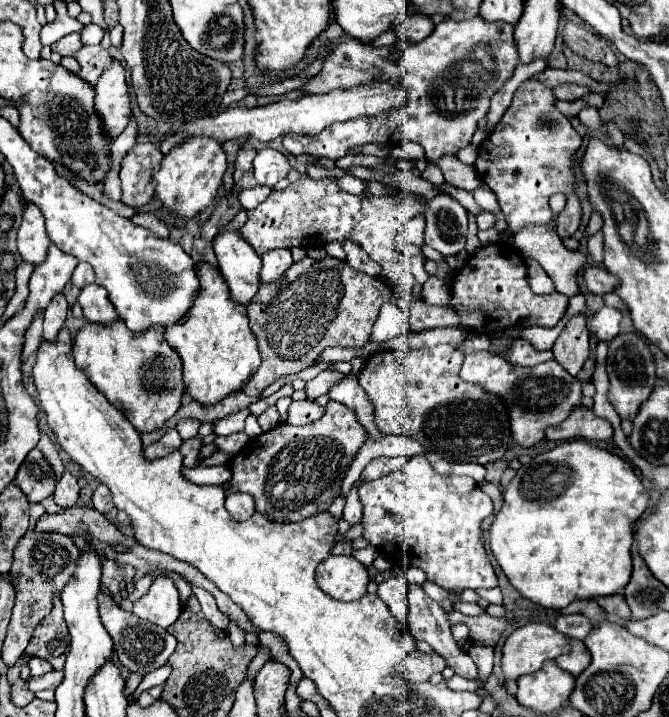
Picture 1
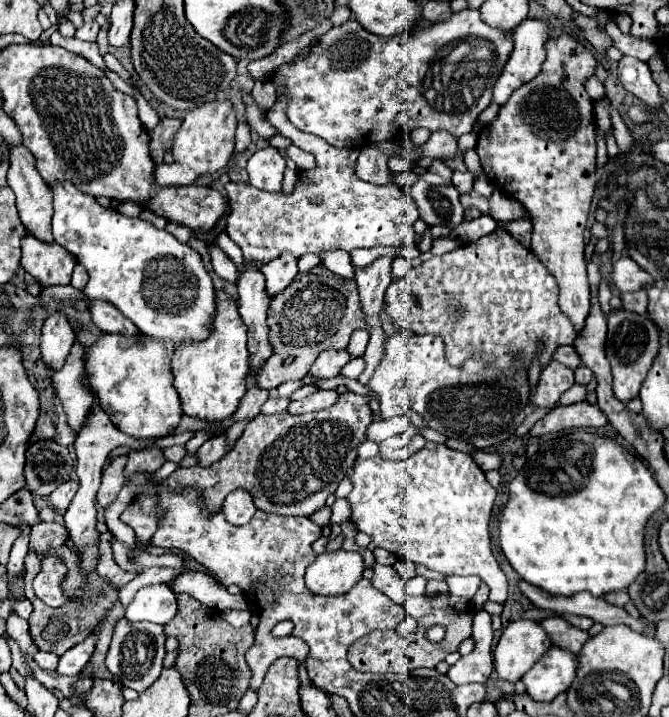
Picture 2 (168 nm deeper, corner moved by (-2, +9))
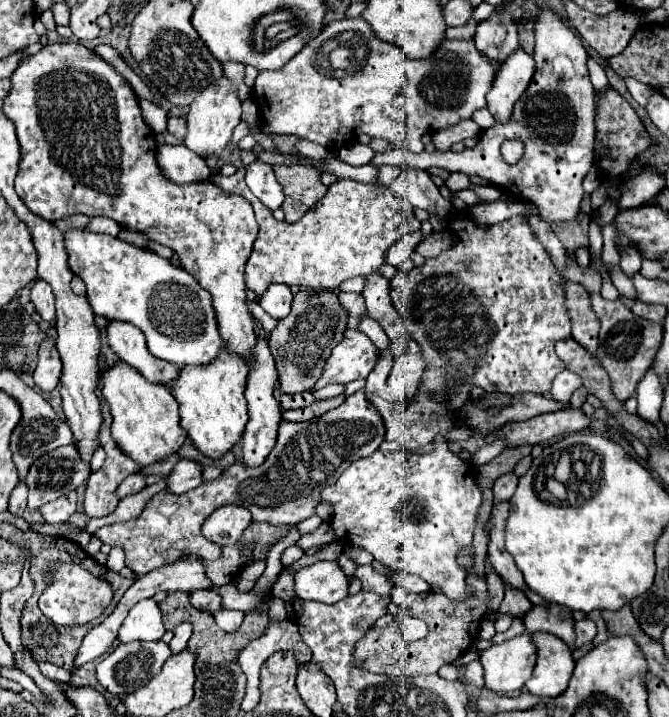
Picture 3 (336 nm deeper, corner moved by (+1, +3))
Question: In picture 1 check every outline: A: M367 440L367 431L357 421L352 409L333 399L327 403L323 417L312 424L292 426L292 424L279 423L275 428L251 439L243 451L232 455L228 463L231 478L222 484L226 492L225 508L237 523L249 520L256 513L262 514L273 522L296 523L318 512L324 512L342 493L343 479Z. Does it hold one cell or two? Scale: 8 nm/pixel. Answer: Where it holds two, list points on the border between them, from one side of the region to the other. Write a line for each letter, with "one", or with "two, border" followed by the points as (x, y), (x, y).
A: two, border (226, 495), (234, 492), (248, 493), (253, 498), (256, 512)

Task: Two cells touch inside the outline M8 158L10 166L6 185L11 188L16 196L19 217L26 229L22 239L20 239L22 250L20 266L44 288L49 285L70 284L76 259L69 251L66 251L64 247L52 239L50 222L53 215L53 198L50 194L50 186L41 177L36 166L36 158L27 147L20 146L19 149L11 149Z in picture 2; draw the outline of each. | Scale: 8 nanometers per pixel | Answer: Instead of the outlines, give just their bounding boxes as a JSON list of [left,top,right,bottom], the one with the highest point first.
[[7,146,54,241],[20,230,76,287]]

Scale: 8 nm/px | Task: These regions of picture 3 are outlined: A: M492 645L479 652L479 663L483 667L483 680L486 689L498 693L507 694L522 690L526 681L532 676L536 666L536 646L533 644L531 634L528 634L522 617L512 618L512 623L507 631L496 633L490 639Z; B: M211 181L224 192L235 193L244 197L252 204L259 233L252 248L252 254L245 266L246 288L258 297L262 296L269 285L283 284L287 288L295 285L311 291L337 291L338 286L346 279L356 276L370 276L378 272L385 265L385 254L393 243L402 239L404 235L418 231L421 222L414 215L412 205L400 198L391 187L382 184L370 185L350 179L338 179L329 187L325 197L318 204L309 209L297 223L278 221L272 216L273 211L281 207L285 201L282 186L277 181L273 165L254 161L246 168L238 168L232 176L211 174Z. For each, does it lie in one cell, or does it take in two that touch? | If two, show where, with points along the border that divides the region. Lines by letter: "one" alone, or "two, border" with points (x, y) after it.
A: two, border (525, 632), (508, 639), (492, 645)
B: two, border (245, 168), (245, 185), (272, 211)

